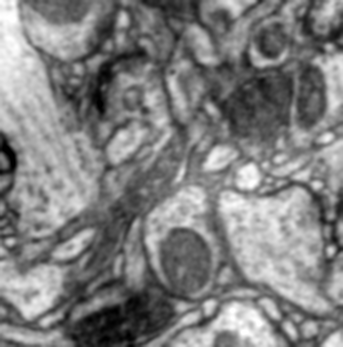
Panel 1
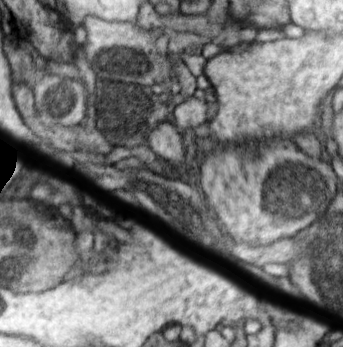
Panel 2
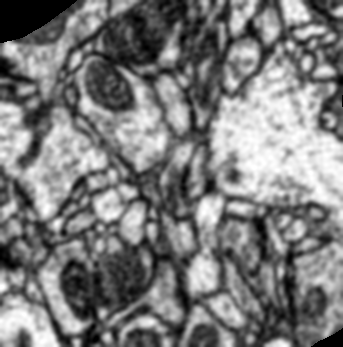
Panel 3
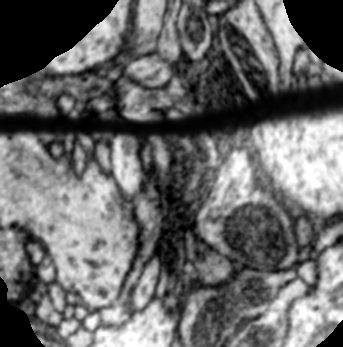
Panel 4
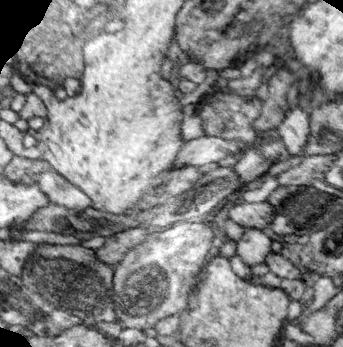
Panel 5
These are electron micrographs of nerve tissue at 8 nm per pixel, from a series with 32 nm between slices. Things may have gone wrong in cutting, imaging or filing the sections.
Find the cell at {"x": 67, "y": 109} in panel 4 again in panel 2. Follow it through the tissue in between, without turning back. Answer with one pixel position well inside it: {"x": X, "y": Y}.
{"x": 41, "y": 192}

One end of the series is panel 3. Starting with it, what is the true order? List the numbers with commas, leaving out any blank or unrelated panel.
3, 5, 2, 1, 4

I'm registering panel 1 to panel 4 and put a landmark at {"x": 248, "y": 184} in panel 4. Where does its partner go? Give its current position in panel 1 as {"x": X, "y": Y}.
{"x": 196, "y": 216}

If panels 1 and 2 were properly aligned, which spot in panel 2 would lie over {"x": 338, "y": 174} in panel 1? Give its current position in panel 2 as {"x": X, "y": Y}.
{"x": 200, "y": 30}

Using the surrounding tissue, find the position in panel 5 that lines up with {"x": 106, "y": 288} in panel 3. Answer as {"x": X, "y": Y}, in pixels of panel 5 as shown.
{"x": 327, "y": 213}

